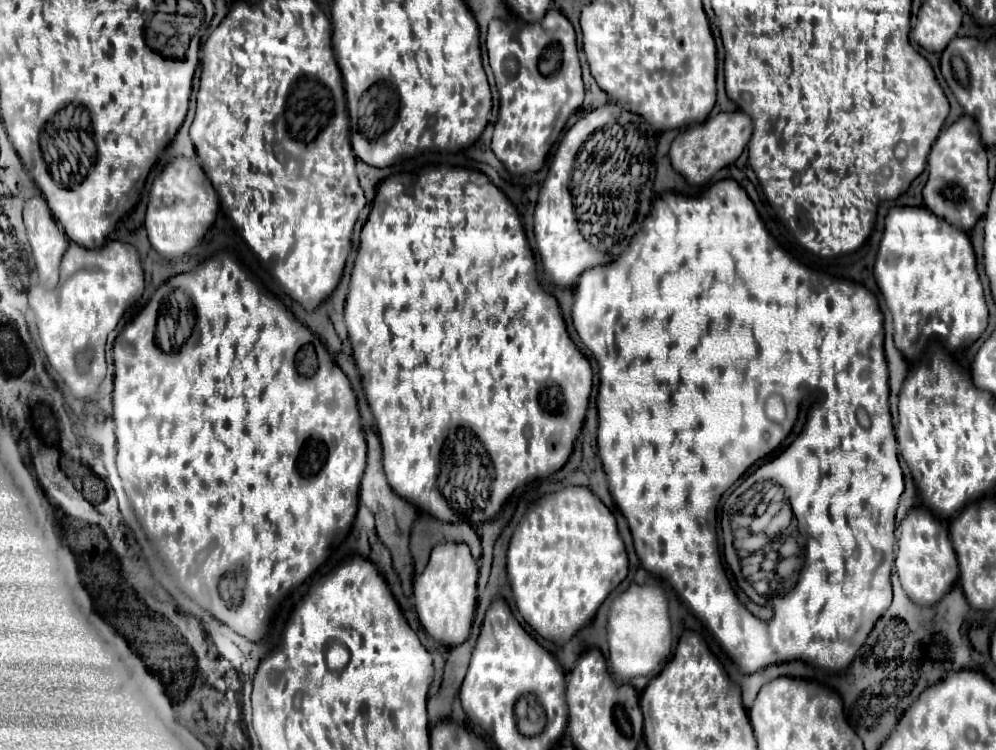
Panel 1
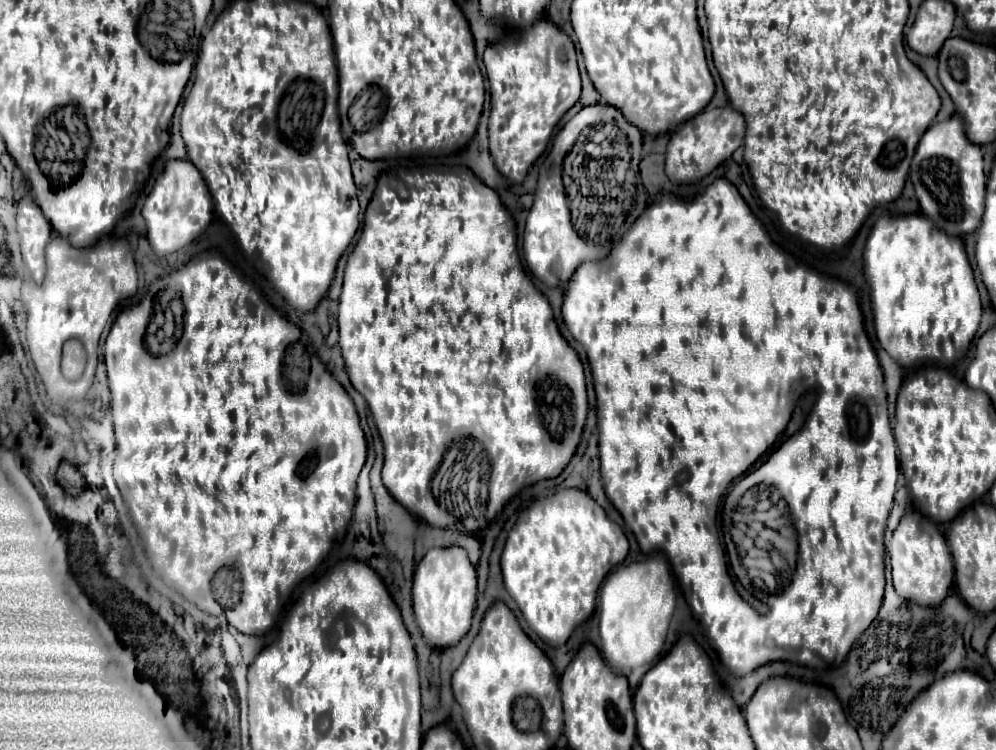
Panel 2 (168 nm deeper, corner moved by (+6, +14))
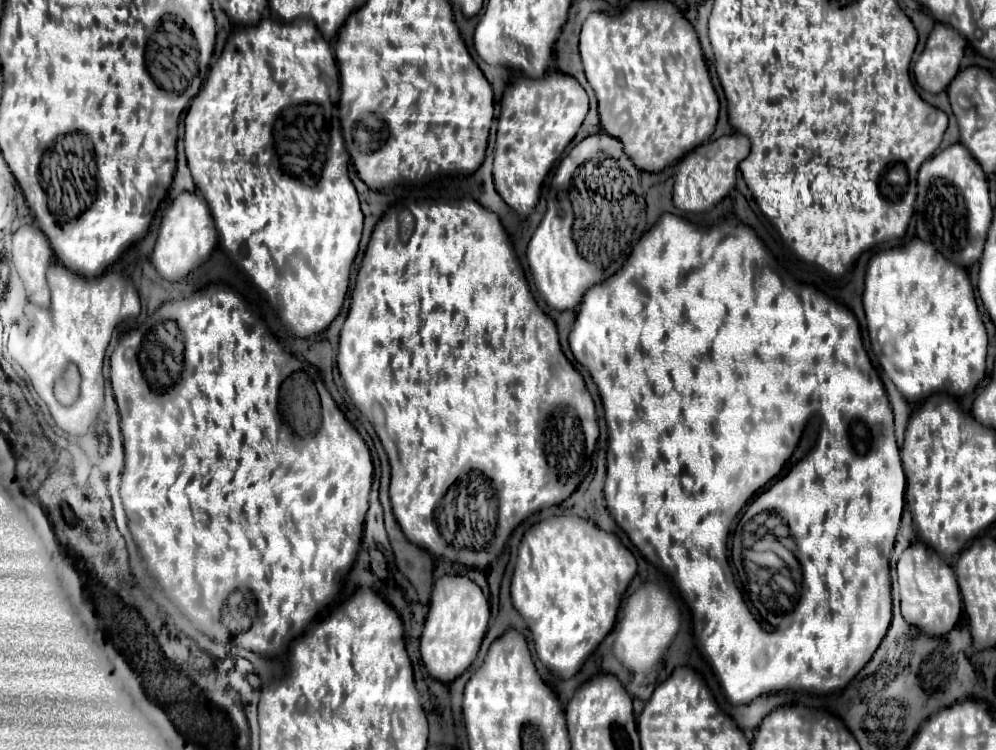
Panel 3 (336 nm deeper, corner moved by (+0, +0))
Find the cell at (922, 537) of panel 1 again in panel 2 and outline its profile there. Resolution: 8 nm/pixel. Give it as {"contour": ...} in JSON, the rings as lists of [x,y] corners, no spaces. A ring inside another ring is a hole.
{"contour":[[[908,510],[892,534],[888,554],[892,560],[892,576],[898,596],[920,606],[938,606],[948,596],[954,580],[954,564],[944,536],[930,518],[916,510]]]}

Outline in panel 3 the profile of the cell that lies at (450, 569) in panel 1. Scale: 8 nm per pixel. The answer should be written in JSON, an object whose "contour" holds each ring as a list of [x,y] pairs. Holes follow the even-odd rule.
{"contour":[[[444,576],[436,580],[430,612],[420,636],[422,662],[434,680],[450,684],[474,662],[486,634],[488,618],[488,600],[472,580],[468,580],[466,576]]]}

